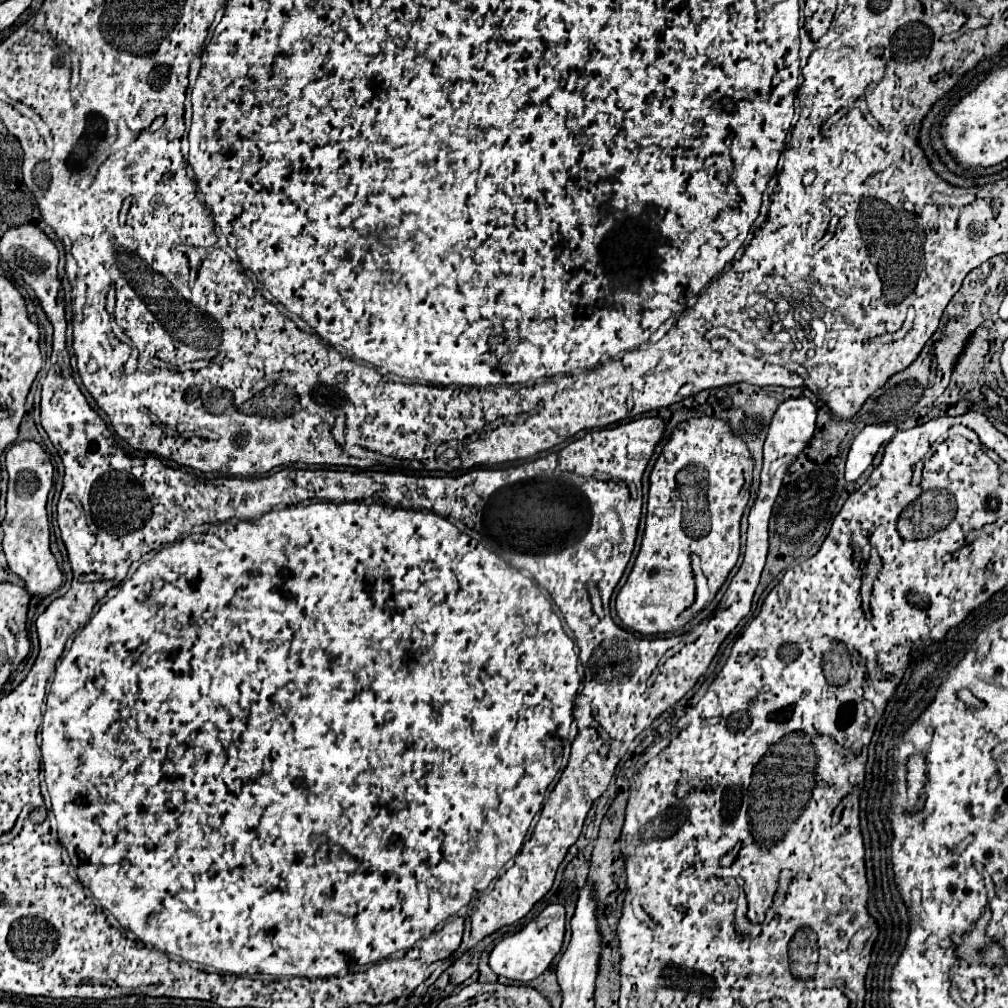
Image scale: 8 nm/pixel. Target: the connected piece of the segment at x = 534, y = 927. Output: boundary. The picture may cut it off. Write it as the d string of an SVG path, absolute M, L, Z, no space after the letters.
M550 904L542 910L538 918L534 918L528 926L524 926L520 932L502 938L492 954L490 954L490 968L504 978L516 980L516 982L530 982L538 978L554 960L554 956L560 952L564 942L564 906L562 904Z

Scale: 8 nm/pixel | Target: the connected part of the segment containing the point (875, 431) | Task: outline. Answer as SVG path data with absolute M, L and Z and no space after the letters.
M872 424L866 426L852 442L848 460L846 460L846 480L854 482L860 478L860 474L872 464L878 448L884 442L890 442L896 432L894 424Z

